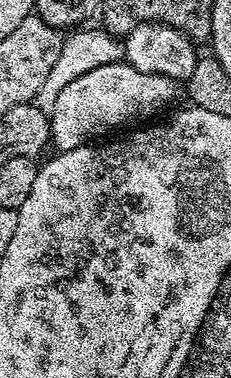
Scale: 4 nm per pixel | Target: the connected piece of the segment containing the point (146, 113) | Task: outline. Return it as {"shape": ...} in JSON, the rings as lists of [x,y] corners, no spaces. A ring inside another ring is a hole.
{"shape":[[[124,60],[103,64],[103,68],[91,68],[91,72],[83,72],[83,76],[71,80],[71,84],[59,92],[51,108],[49,133],[52,149],[57,152],[74,150],[94,140],[104,139],[108,135],[105,133],[116,126],[132,127],[137,124],[132,122],[140,118],[156,119],[160,110],[172,104],[177,90],[178,83],[167,76],[139,72],[139,68]]]}

